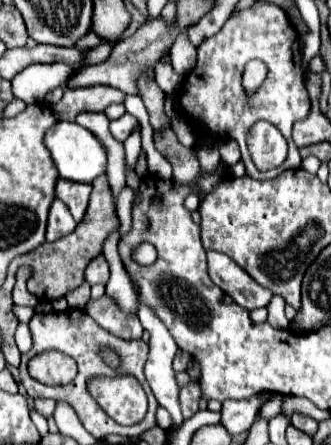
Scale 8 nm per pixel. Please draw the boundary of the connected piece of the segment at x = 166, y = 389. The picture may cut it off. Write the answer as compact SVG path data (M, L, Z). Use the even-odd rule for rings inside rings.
M142 303L140 305L140 311L138 311L138 317L142 319L142 327L146 331L150 331L150 355L148 355L148 361L146 361L146 367L144 367L144 373L146 373L146 379L158 399L158 403L162 407L168 409L170 417L172 417L172 425L170 429L174 427L180 427L182 423L182 413L180 413L180 405L178 405L178 385L176 385L176 379L174 379L174 369L172 369L172 359L178 351L172 335L168 333L168 329L164 327L164 323Z

